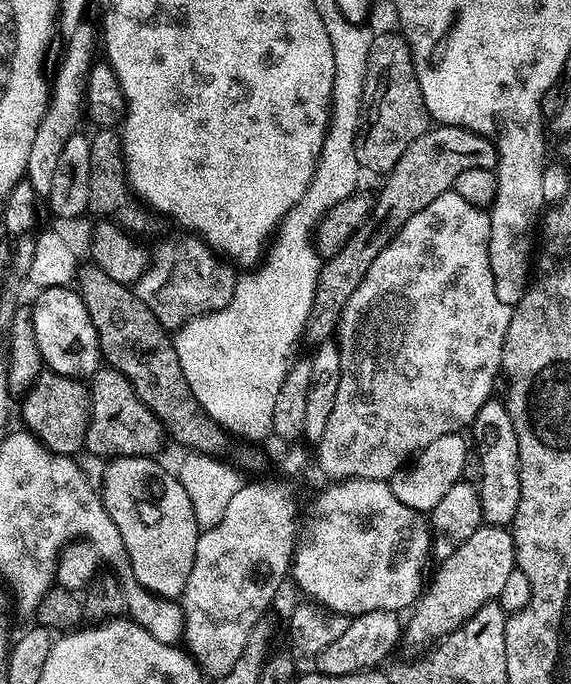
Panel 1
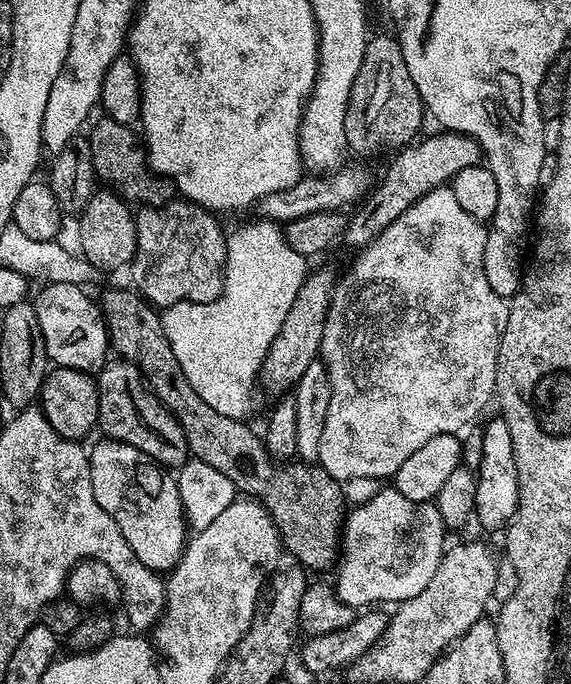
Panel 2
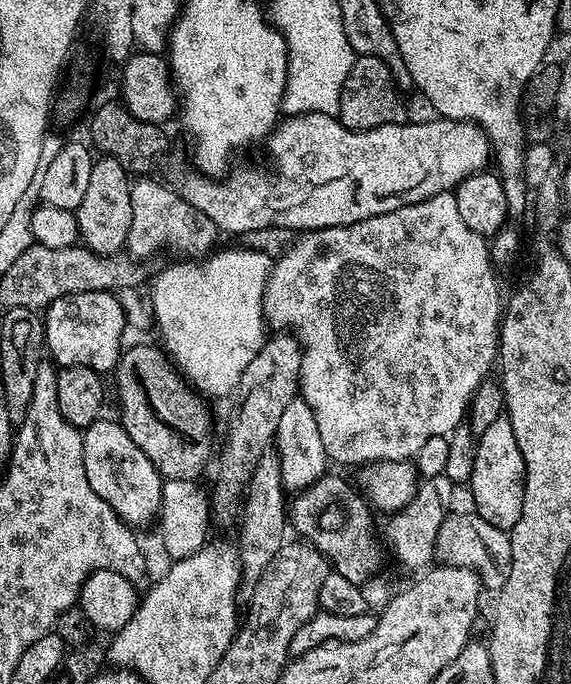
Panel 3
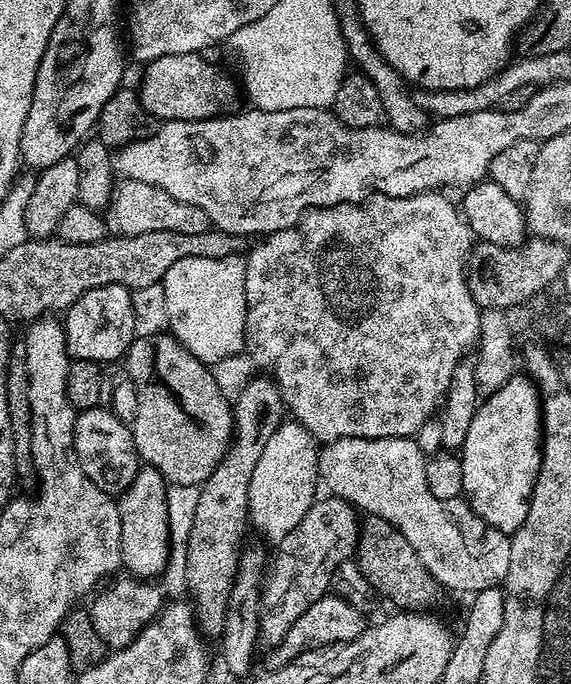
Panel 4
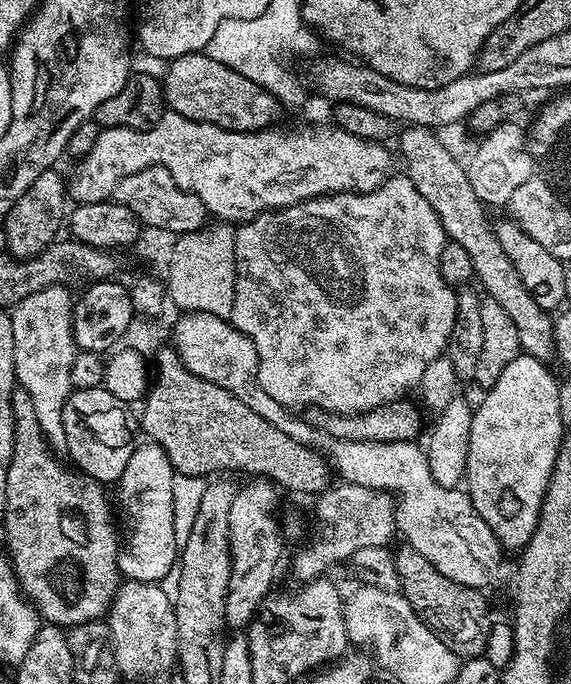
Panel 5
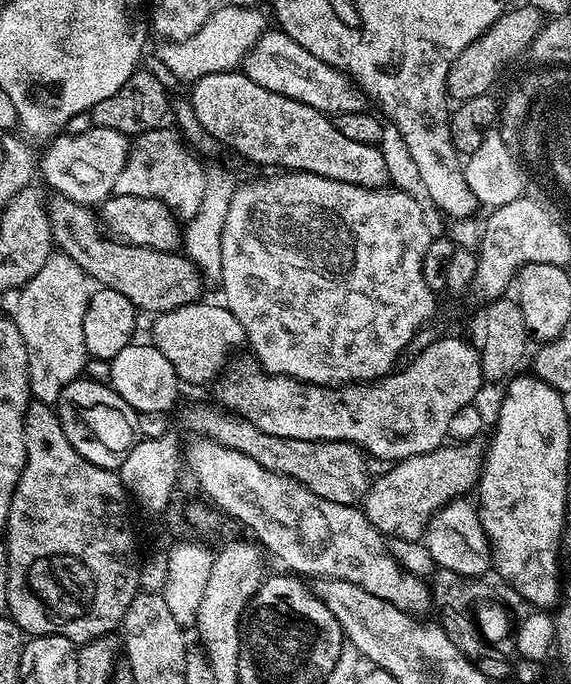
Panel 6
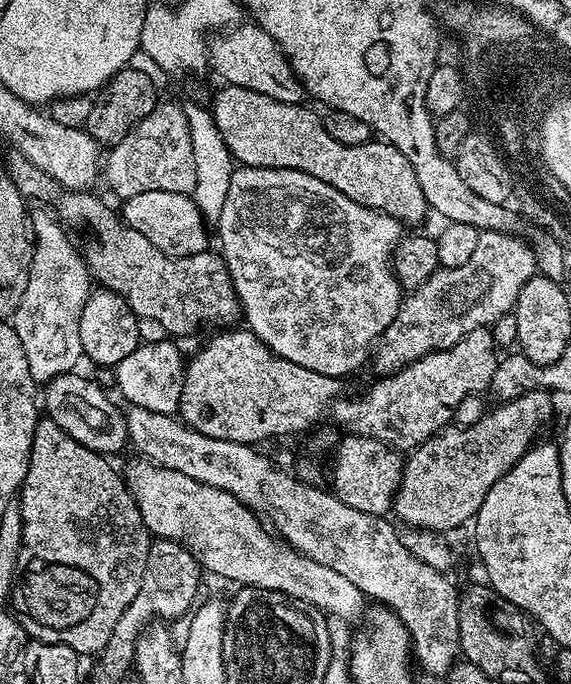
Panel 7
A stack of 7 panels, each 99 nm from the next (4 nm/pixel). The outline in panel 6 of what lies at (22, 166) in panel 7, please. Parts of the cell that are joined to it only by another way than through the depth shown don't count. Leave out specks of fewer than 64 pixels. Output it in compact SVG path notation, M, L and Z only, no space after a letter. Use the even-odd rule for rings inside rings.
M49 195L46 207L53 245L63 255L74 258L89 281L102 288L118 290L118 294L126 294L126 298L130 298L132 305L141 313L173 312L178 306L194 304L201 299L200 291L204 288L205 277L179 251L160 252L158 249L124 243L108 234L102 234L97 213L89 205L79 204L65 196Z

